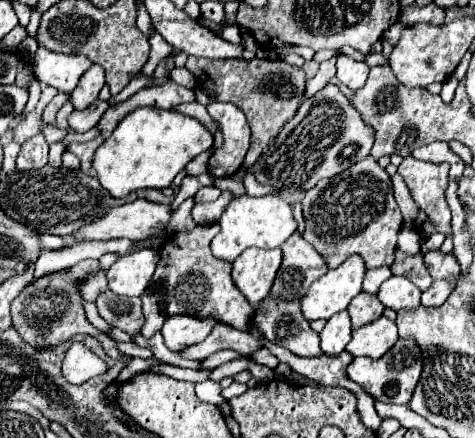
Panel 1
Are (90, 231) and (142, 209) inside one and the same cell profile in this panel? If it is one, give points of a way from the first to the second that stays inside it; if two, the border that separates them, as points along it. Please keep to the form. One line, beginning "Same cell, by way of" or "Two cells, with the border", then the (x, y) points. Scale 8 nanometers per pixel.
Same cell, by way of (135, 217)

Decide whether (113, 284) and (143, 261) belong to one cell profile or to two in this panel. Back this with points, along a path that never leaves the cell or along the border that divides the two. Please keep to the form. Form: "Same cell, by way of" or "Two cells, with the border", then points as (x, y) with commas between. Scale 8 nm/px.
Same cell, by way of (128, 272)

